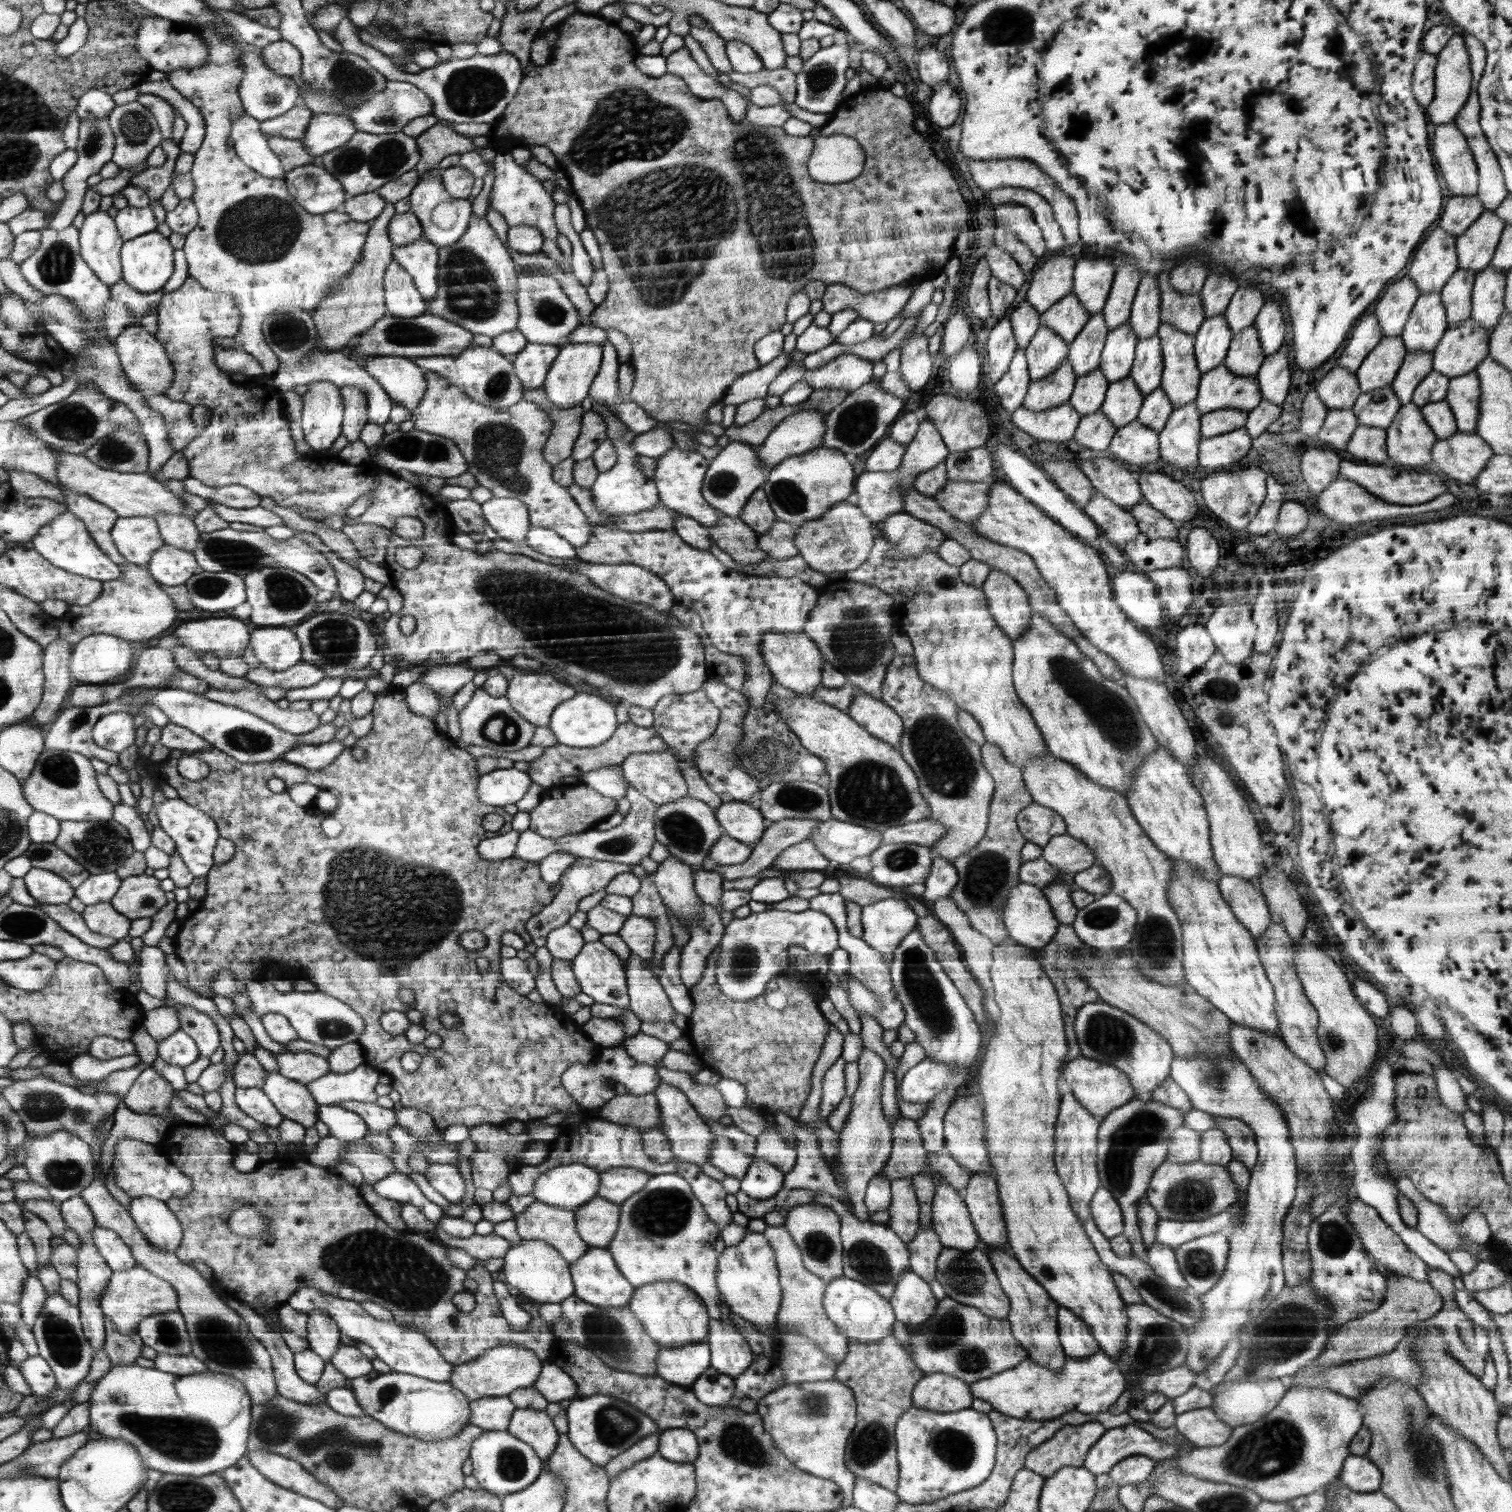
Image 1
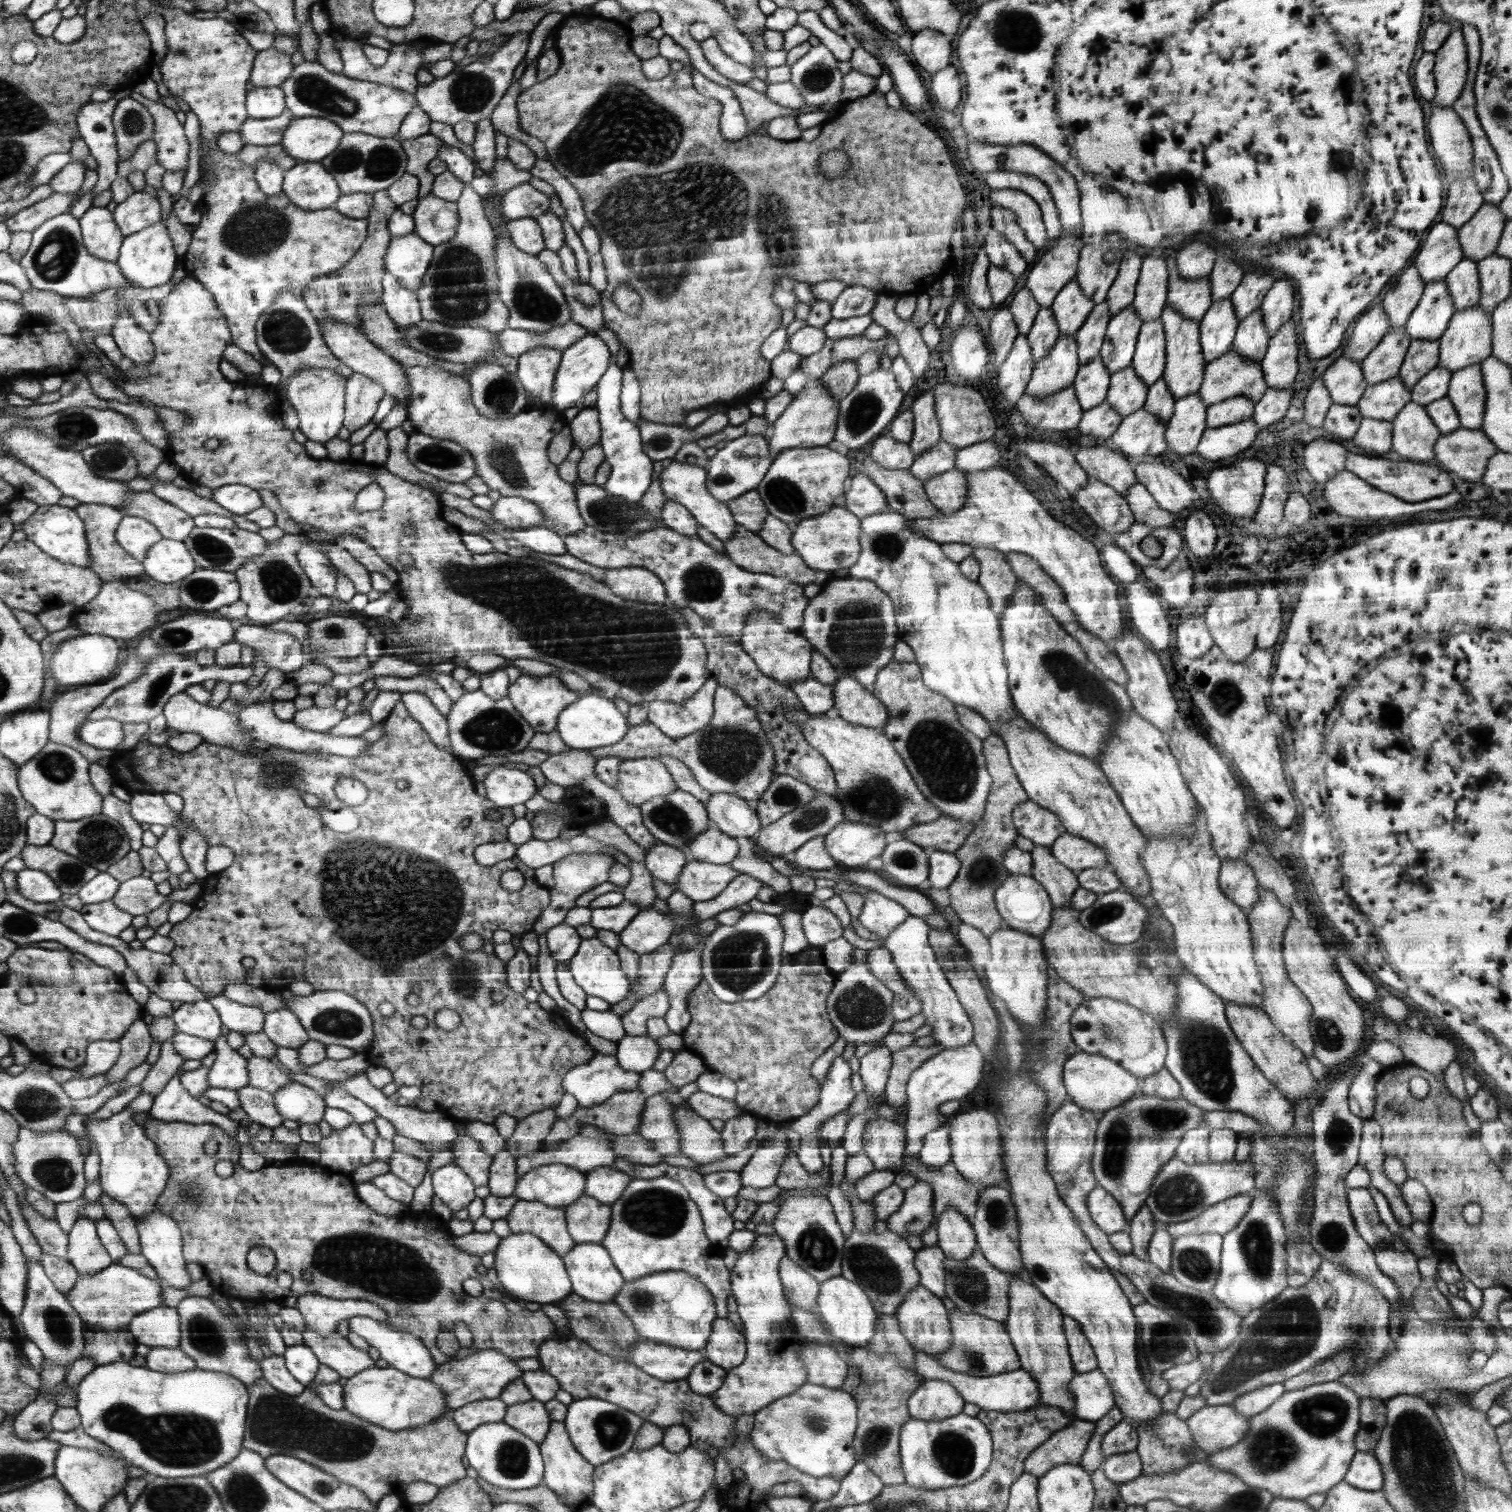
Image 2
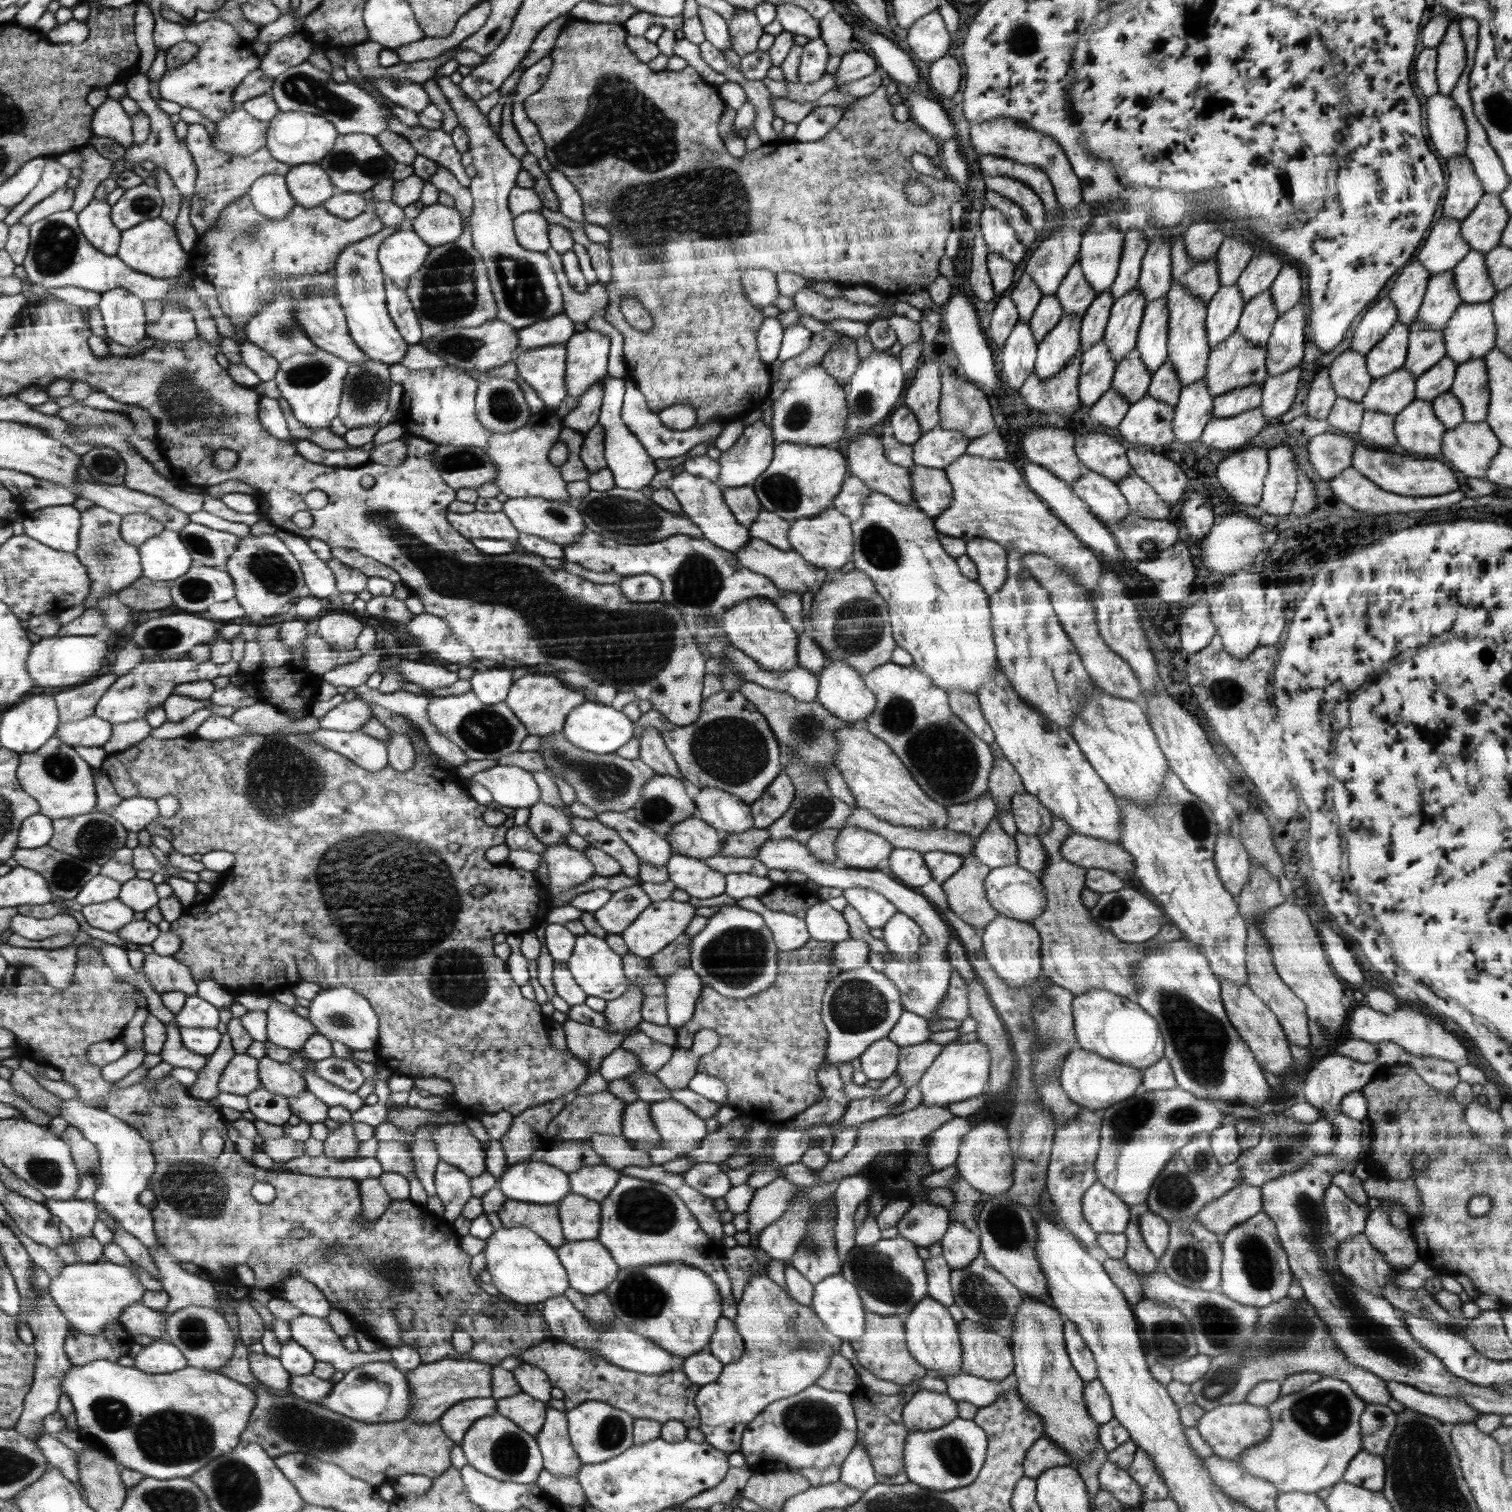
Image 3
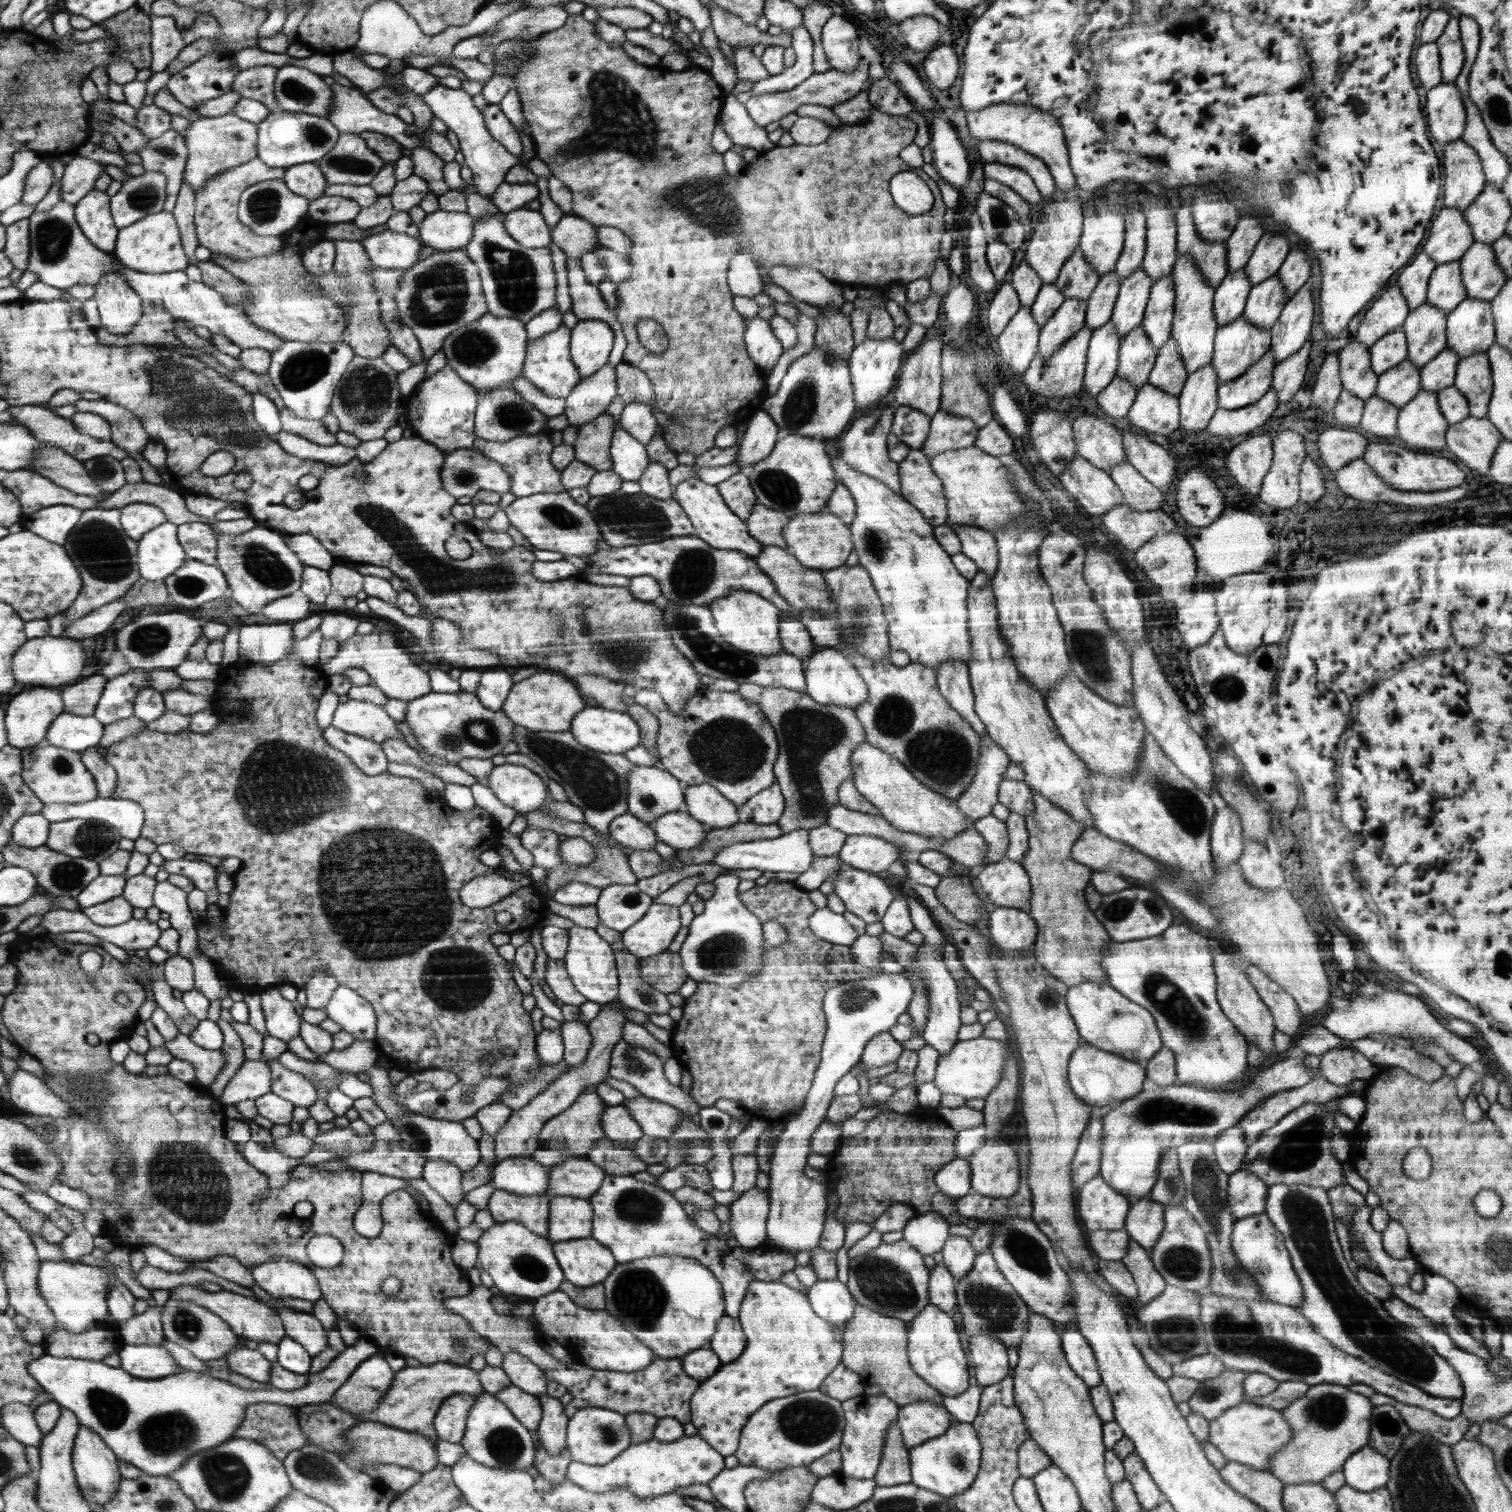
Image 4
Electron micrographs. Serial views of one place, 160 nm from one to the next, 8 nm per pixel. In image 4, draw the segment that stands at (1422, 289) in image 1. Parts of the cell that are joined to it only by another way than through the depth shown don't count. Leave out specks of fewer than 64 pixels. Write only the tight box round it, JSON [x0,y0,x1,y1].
[1422,207,1474,264]

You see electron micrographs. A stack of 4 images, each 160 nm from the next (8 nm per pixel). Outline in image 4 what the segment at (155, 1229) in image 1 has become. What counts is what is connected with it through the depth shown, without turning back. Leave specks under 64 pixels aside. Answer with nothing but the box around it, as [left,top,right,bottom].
[117,1284,287,1345]

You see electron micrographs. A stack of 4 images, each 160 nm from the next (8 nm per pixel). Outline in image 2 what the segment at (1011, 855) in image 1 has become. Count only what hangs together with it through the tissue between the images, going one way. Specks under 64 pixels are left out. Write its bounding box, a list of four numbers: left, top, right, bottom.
[947,734,1029,937]

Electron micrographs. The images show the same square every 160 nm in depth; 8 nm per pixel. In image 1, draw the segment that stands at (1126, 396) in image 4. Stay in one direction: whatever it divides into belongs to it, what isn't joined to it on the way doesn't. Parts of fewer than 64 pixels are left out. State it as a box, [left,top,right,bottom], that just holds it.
[1073,411,1117,455]

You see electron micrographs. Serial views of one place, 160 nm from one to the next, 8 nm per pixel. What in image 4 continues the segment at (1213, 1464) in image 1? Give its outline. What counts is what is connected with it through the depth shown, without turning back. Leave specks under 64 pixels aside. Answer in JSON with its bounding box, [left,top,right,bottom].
[1268,1383,1373,1486]

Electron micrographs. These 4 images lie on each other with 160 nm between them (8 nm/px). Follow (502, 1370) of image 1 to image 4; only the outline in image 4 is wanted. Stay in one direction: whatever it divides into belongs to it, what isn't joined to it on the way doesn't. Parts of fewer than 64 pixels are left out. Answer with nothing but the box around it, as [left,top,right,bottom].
[356,1362,484,1440]

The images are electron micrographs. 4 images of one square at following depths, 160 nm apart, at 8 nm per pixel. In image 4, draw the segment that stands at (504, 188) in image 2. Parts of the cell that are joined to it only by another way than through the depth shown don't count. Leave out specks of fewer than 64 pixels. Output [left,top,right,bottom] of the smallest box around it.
[420,84,556,324]

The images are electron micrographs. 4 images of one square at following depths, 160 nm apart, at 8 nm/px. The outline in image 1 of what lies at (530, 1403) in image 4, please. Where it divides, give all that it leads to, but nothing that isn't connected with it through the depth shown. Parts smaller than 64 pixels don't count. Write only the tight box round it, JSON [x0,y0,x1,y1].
[507,1409,559,1462]

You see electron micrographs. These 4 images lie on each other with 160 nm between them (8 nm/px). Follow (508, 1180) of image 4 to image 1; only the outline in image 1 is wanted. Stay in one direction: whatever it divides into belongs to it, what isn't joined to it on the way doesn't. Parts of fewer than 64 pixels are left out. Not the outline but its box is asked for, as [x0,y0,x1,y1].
[531,1164,602,1210]

